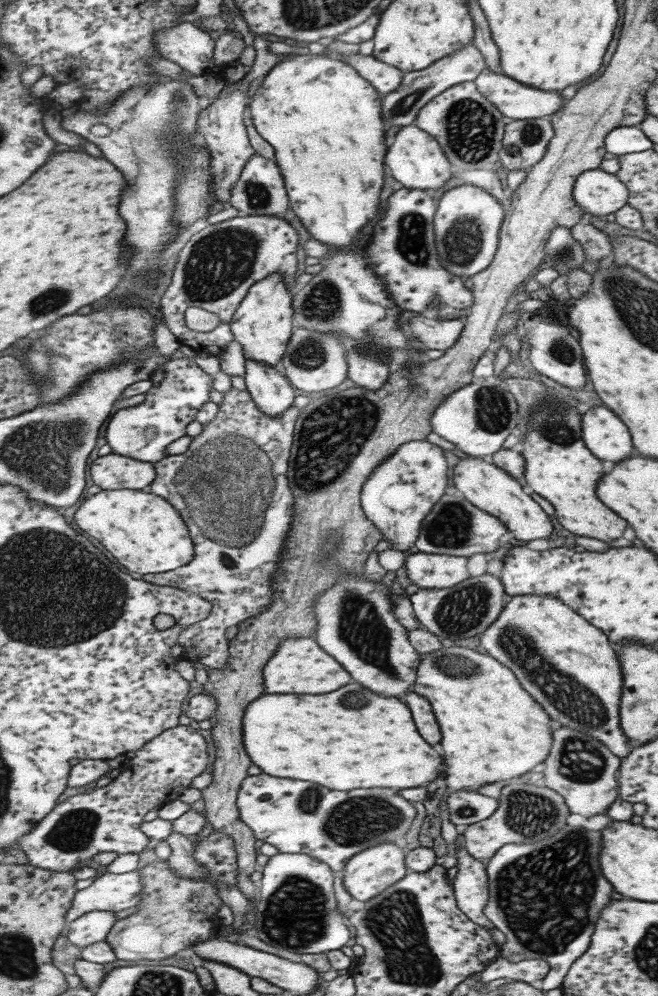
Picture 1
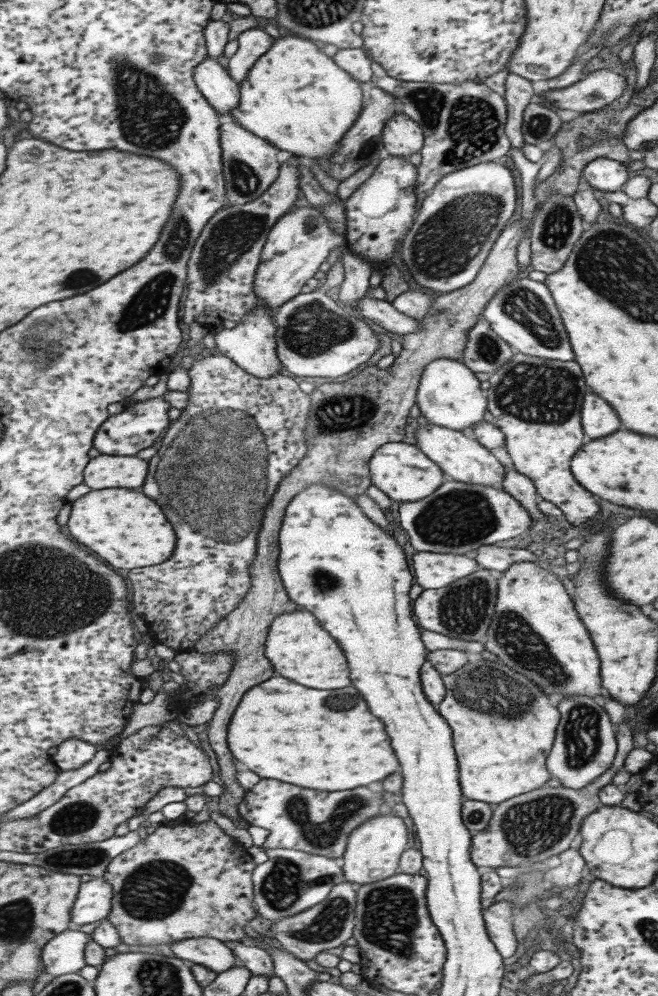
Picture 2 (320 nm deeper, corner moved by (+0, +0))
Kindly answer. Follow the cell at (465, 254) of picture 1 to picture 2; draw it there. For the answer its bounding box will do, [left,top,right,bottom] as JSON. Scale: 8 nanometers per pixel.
[400,160,517,293]

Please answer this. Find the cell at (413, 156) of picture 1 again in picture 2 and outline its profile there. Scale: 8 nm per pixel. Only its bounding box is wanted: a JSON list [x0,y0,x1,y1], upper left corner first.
[382,111,425,158]

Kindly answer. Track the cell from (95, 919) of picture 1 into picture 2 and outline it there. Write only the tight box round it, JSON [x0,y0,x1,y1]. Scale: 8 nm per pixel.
[43,929,91,977]

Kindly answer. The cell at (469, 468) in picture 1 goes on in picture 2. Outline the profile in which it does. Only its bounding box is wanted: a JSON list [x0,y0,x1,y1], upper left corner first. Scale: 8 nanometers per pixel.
[416,422,506,488]

